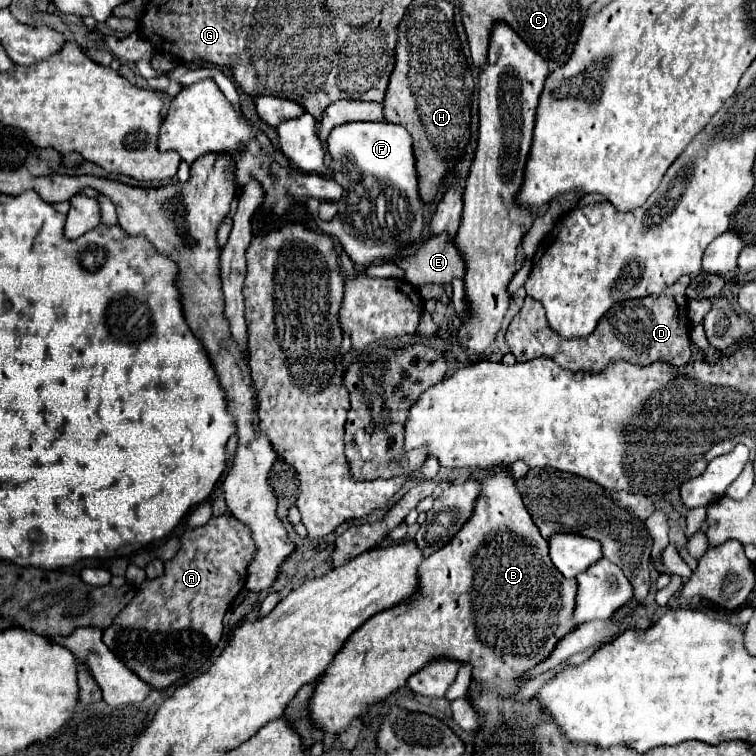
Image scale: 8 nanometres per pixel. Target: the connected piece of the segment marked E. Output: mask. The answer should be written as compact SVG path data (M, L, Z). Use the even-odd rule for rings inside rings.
M447 233L431 237L417 253L403 257L397 265L405 271L405 279L413 285L425 283L441 283L447 285L453 279L463 279L465 275L465 259Z

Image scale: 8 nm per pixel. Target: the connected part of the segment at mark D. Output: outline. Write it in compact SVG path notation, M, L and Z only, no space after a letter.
M683 275L669 285L661 295L649 295L641 299L629 299L613 305L597 323L597 329L579 339L565 339L547 325L541 303L525 297L521 311L513 317L505 331L509 351L517 361L531 361L535 357L551 357L557 365L569 371L603 371L613 359L629 359L637 365L649 365L655 361L669 363L673 367L685 367L691 361L689 325L687 325L687 297L685 289L691 277Z

